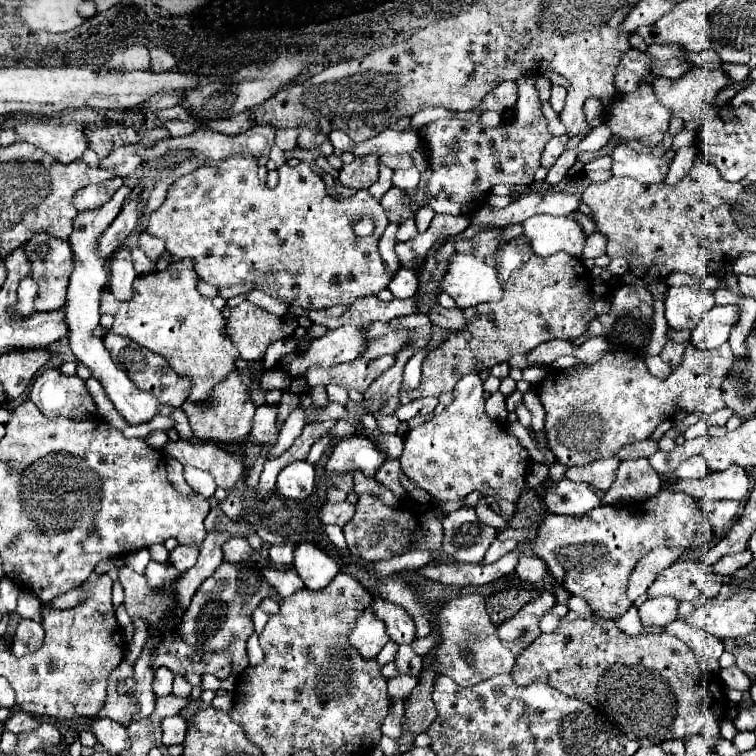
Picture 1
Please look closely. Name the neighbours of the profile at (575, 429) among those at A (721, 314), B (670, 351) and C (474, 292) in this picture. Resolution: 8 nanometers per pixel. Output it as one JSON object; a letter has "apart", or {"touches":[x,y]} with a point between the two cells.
{"A":{"touches":[706,349]},"B":{"touches":[682,356]},"C":"apart"}

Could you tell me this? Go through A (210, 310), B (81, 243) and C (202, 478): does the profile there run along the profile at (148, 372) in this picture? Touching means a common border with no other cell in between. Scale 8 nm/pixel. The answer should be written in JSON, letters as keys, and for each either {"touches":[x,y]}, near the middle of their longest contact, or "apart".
{"A":{"touches":[159,355]},"B":{"touches":[127,374]},"C":"apart"}

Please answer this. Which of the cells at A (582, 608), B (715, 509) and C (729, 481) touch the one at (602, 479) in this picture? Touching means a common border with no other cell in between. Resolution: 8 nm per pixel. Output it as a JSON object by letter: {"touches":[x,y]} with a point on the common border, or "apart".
{"A":"apart","B":"apart","C":"apart"}

